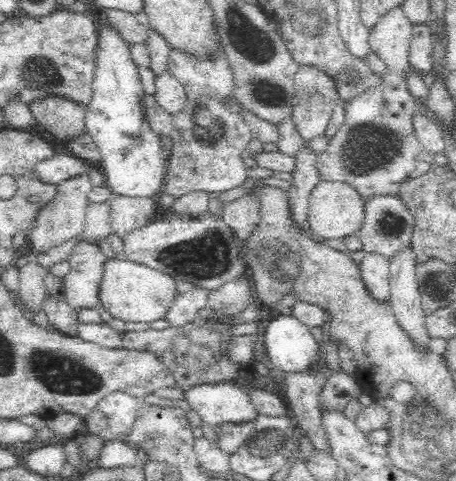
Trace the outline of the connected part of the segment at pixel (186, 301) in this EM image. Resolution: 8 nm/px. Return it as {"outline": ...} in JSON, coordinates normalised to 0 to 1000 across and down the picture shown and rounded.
{"outline":[[[425,597],[417,607],[395,609],[377,628],[364,665],[373,680],[397,680],[436,659],[439,649],[454,640],[461,605]]]}

